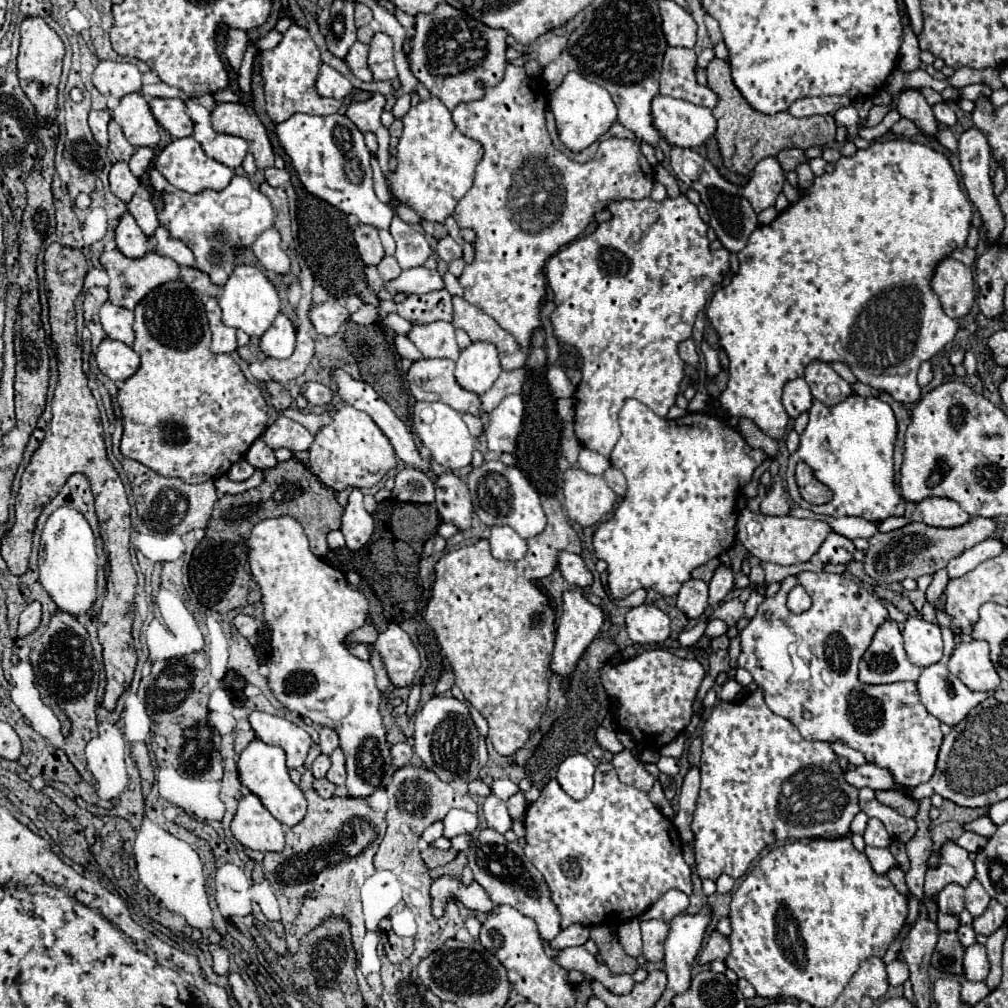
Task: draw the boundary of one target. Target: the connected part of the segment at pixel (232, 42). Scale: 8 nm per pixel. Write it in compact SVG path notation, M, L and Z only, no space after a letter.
M230 30L226 36L226 46L224 46L224 54L232 66L232 70L238 72L242 56L246 52L246 44L248 44L248 36L242 30Z

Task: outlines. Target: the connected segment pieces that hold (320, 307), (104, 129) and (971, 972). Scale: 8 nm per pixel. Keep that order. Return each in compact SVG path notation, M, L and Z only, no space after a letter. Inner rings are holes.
M330 296L326 302L310 306L310 322L322 336L334 336L340 326L350 320L348 308L336 296Z
M92 110L88 124L92 128L94 138L100 142L100 146L108 146L108 122L112 120L110 110Z
M978 942L968 946L966 954L964 954L964 974L966 974L966 978L972 980L972 982L984 982L988 972L990 972L990 964L988 964L984 946L980 946Z

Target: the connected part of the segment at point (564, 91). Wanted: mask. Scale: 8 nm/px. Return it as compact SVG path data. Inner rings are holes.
M578 72L566 74L564 82L550 94L550 110L556 116L560 140L572 152L580 152L586 146L590 146L616 120L616 106L614 106L610 94L608 94L608 90L590 82L590 80L586 80L586 78L582 78L582 74L578 74Z

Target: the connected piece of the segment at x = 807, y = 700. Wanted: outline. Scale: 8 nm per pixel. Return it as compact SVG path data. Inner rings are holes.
M800 572L796 576L788 576L786 580L782 580L780 592L772 598L764 598L764 602L758 606L756 616L740 632L738 666L746 668L752 674L754 682L764 692L766 706L774 714L788 718L800 730L802 738L822 740L822 742L842 742L862 752L866 762L890 770L896 784L914 788L922 782L928 782L934 776L938 750L942 744L940 720L926 712L926 708L918 698L918 690L914 682L898 682L886 686L864 686L858 682L856 676L858 662L866 652L866 648L870 646L876 628L884 620L888 620L884 602L876 600L874 594L858 586L854 580L848 580L842 574ZM796 584L802 584L808 596L812 598L812 606L802 614L792 614L786 606L786 596ZM764 612L772 614L768 622L764 620ZM804 710L812 712L810 720L804 720Z

